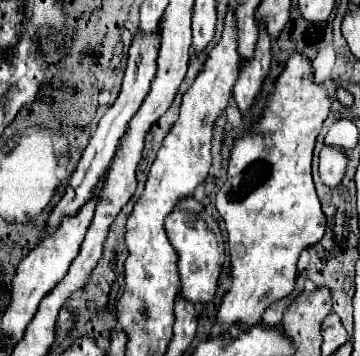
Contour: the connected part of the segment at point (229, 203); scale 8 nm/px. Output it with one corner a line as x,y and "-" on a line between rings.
294,53
278,77
274,93
270,95
264,115
250,131
236,139
230,153
228,179
216,195
216,209
222,215
228,231
230,263
232,263
232,287
222,299
218,309
218,321
230,327
240,321
244,327
256,325
262,319
264,309
294,291
296,285
296,263
302,249
316,245
326,229
326,215
322,211
320,199
312,181
312,153
316,137
330,113
332,99
324,83
314,81
310,59
304,53

